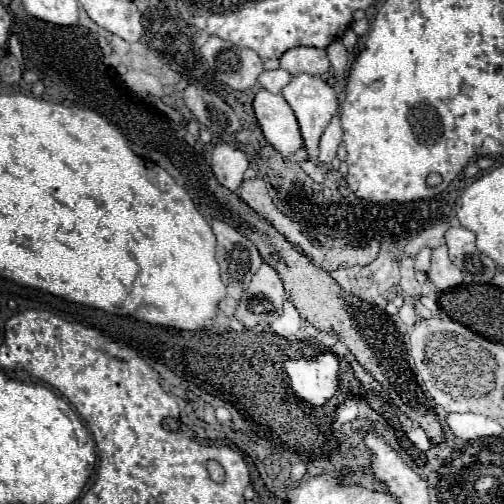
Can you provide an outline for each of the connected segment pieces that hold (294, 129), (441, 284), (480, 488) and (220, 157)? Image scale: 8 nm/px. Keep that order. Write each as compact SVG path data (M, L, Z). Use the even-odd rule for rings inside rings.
M259 90L255 100L255 116L269 144L283 156L291 156L303 146L297 118L281 94Z
M445 244L437 246L433 250L433 254L431 254L431 268L429 268L427 274L429 274L429 278L431 278L431 282L435 284L437 290L449 290L449 288L459 286L463 282L461 270L449 260Z
M479 476L475 480L475 486L477 486L477 496L485 498L493 490L493 486L497 486L497 480L493 480L493 476Z
M217 144L213 148L211 170L213 170L215 178L231 192L235 192L241 186L243 174L247 168L249 168L247 154L241 152L239 148L235 148L231 144Z

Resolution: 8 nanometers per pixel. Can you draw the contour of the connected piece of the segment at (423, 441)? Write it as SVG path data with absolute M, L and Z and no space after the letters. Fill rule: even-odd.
M415 426L411 432L409 432L409 440L419 448L419 450L429 450L431 448L431 442L427 438L427 434L423 432L421 426Z

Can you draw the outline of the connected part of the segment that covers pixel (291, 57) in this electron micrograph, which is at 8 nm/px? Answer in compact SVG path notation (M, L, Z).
M291 48L281 56L281 68L285 68L291 76L297 74L313 74L321 76L329 70L329 58L325 50L319 48Z

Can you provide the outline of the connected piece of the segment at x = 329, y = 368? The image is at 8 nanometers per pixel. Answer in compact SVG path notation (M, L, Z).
M329 350L313 358L287 358L283 366L291 388L309 406L323 406L339 388L339 358Z

